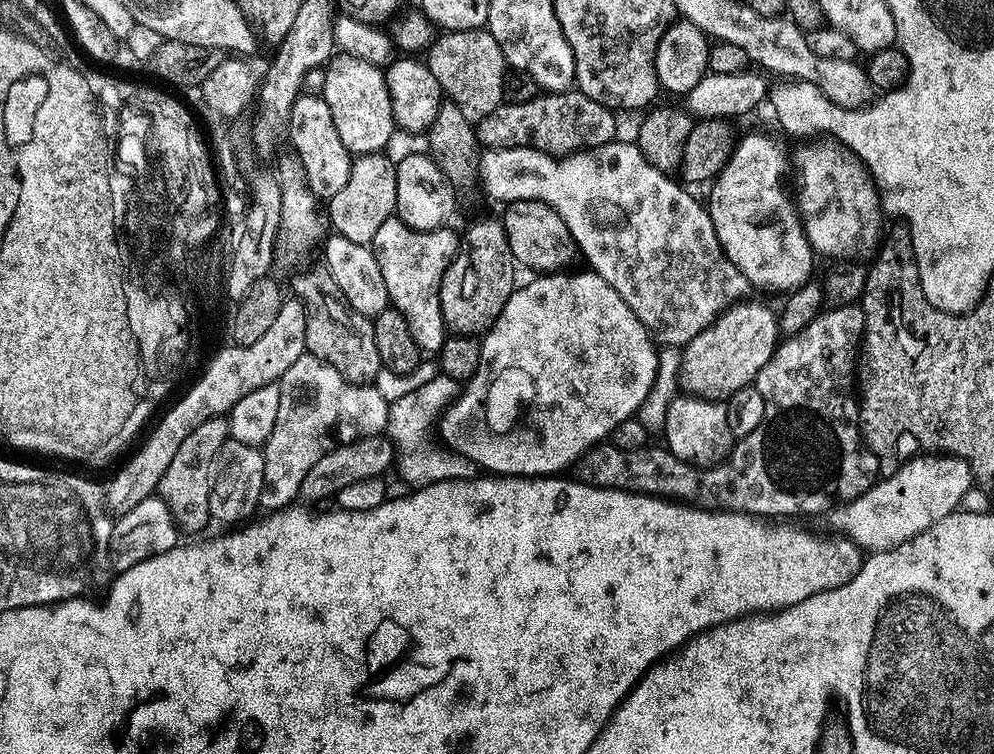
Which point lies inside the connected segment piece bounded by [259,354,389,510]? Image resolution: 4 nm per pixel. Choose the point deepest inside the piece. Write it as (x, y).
(318, 408)

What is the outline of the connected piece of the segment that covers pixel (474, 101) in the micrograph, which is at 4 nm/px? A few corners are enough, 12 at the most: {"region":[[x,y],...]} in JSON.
{"region":[[487,30],[444,32],[426,50],[441,93],[473,122],[504,100]]}

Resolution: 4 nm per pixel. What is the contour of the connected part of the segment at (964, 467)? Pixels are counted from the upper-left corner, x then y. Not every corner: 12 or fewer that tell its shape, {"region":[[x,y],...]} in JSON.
{"region":[[917,454],[835,509],[869,553],[957,511],[974,488],[955,454]]}

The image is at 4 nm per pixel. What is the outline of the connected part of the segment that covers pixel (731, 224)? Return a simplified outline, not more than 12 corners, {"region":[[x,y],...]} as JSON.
{"region":[[736,140],[706,199],[719,251],[756,288],[809,283],[788,160]]}

